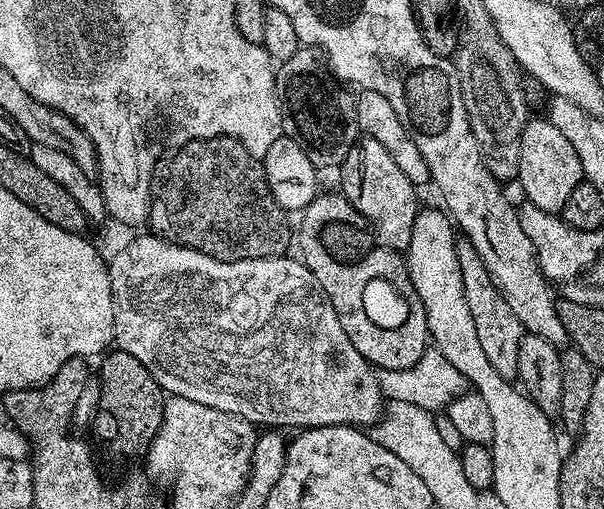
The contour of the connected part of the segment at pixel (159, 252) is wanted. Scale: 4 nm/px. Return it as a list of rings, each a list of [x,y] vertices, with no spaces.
[[[143,232],[140,238],[123,246],[112,258],[109,258],[107,271],[111,277],[111,295],[113,296],[113,316],[115,317],[115,337],[118,349],[129,352],[129,356],[137,356],[145,368],[157,380],[157,384],[168,395],[184,397],[185,400],[196,401],[197,404],[208,405],[234,417],[244,418],[259,428],[310,428],[313,426],[358,426],[370,428],[379,421],[384,409],[385,399],[379,388],[379,379],[370,362],[366,362],[353,348],[353,340],[341,328],[341,320],[337,320],[337,308],[333,308],[333,300],[325,296],[325,288],[317,284],[317,276],[309,272],[309,268],[298,257],[254,258],[253,260],[237,260],[222,262],[213,260],[213,256],[205,256],[205,252],[197,252],[188,246],[160,238],[154,232]]]

